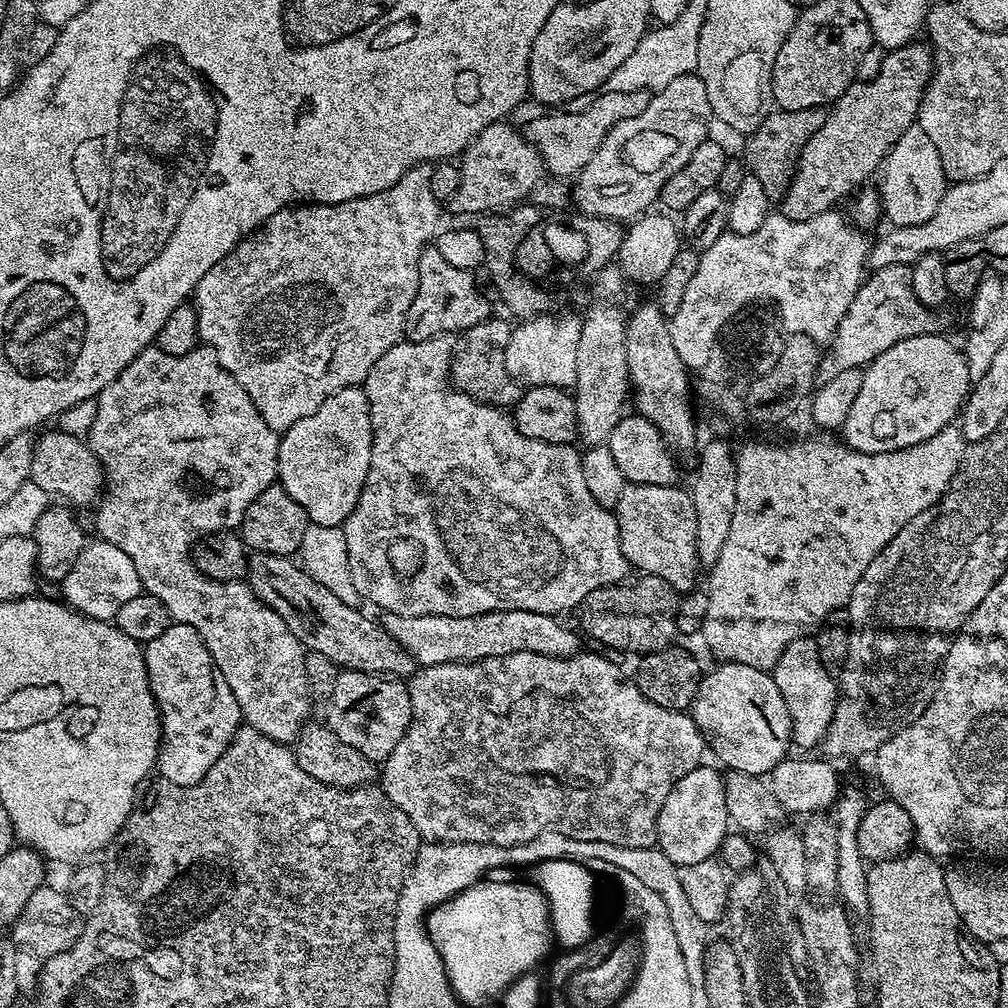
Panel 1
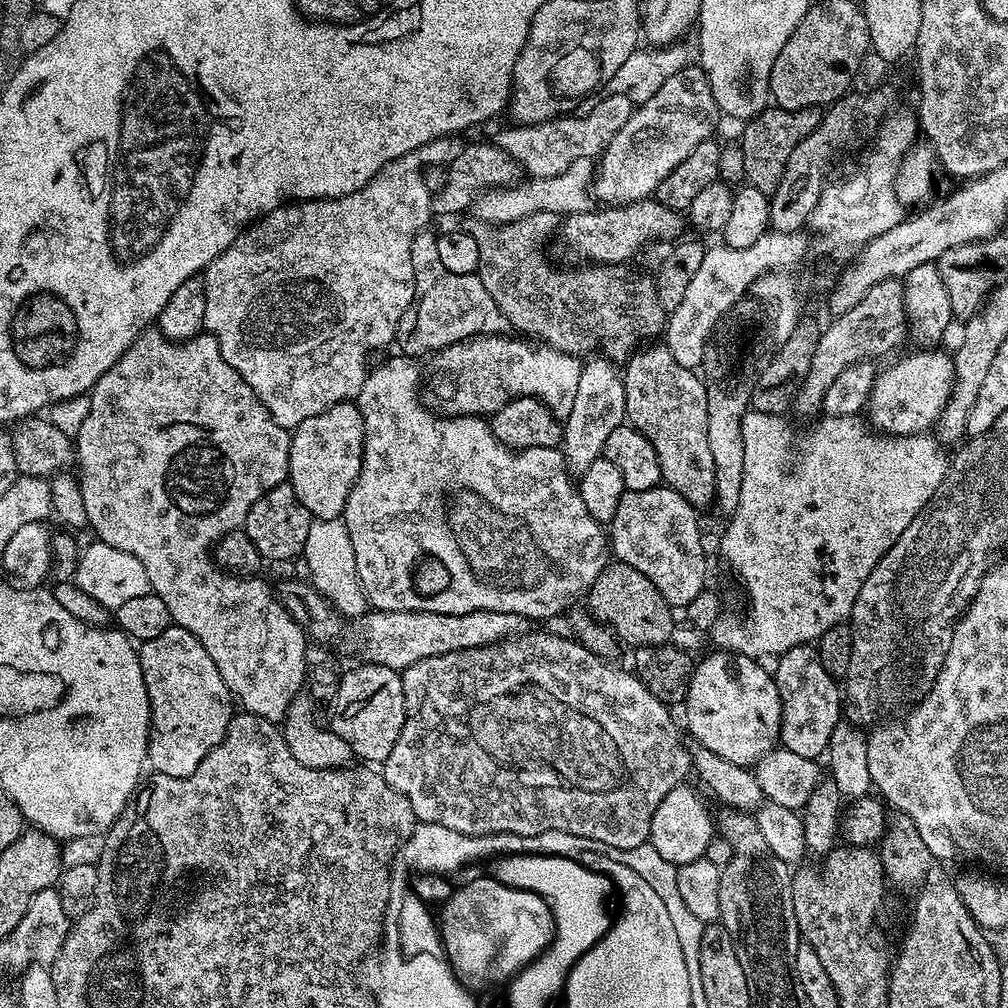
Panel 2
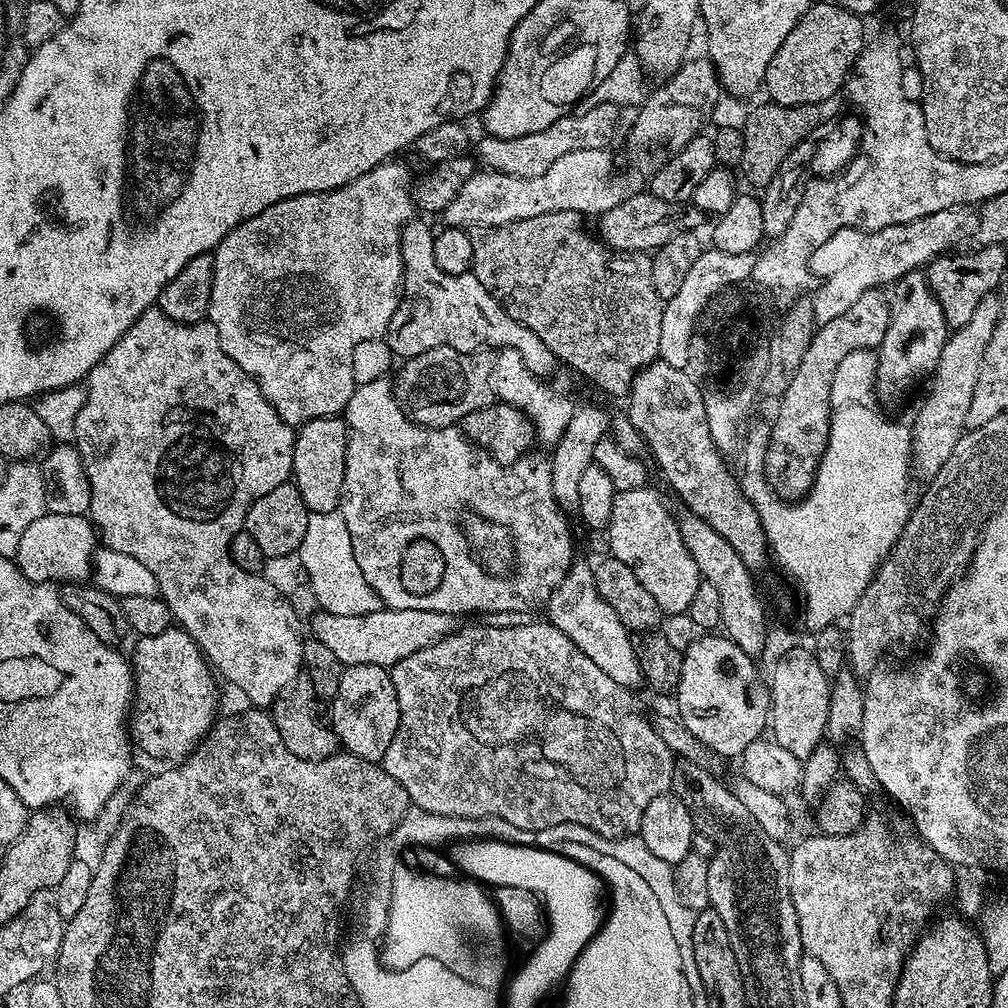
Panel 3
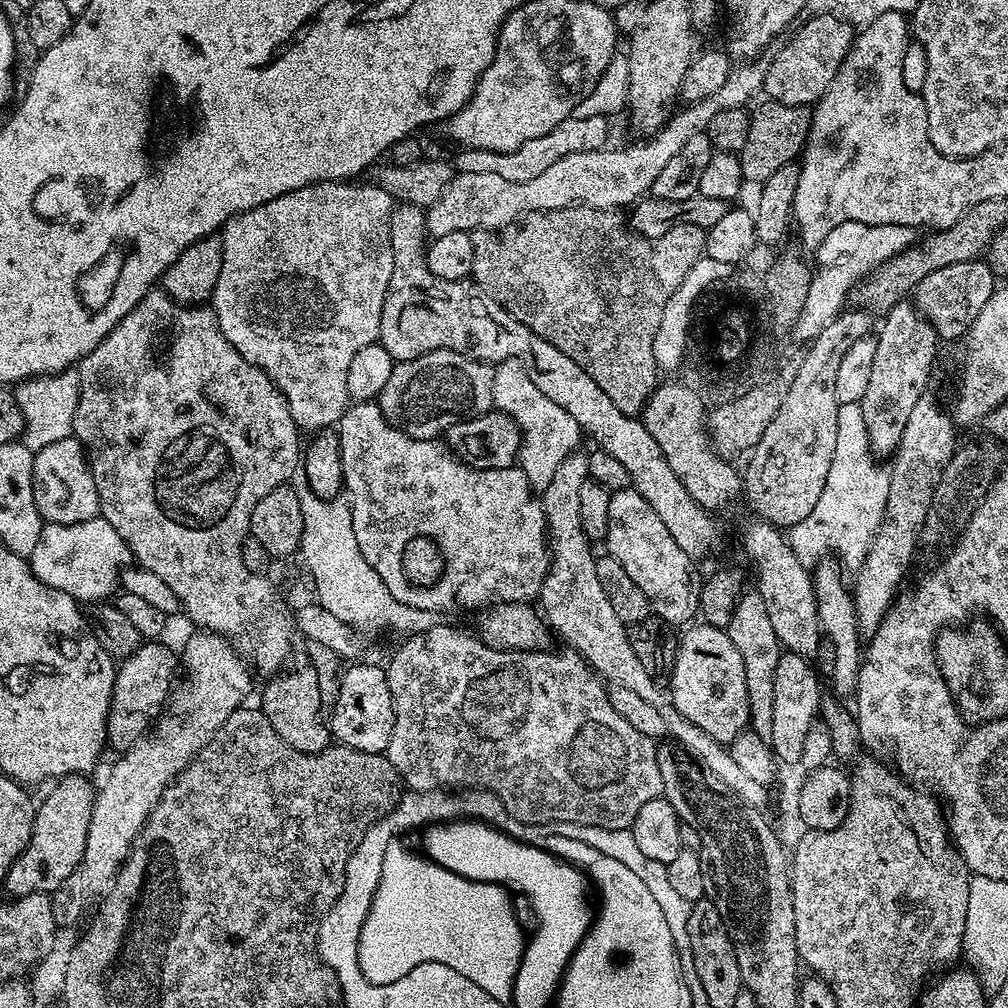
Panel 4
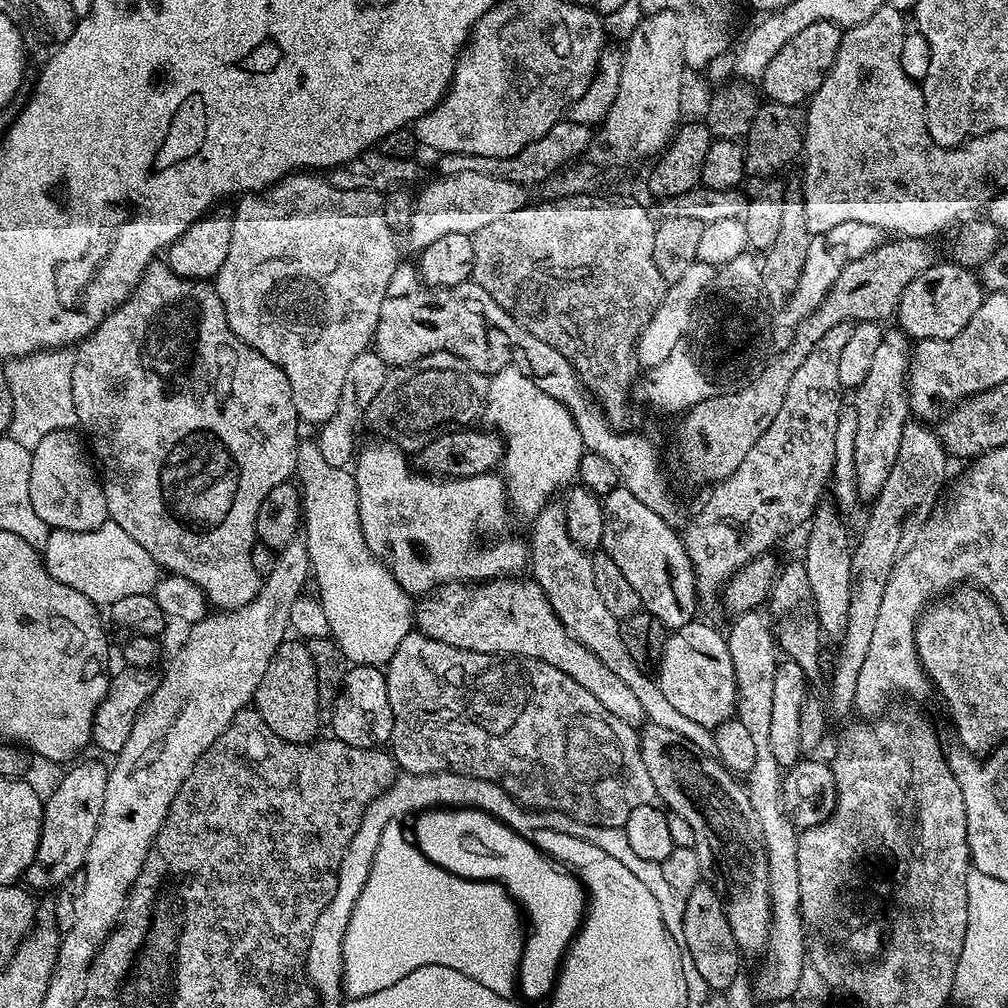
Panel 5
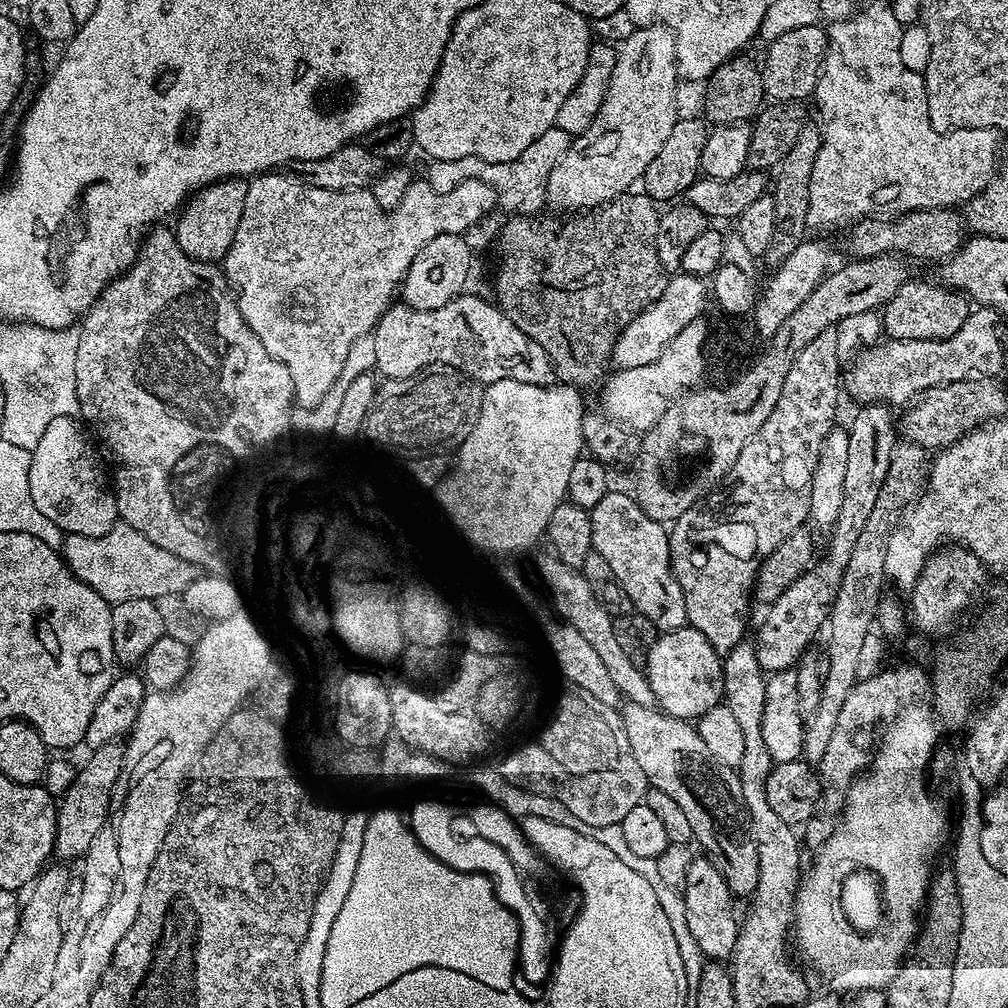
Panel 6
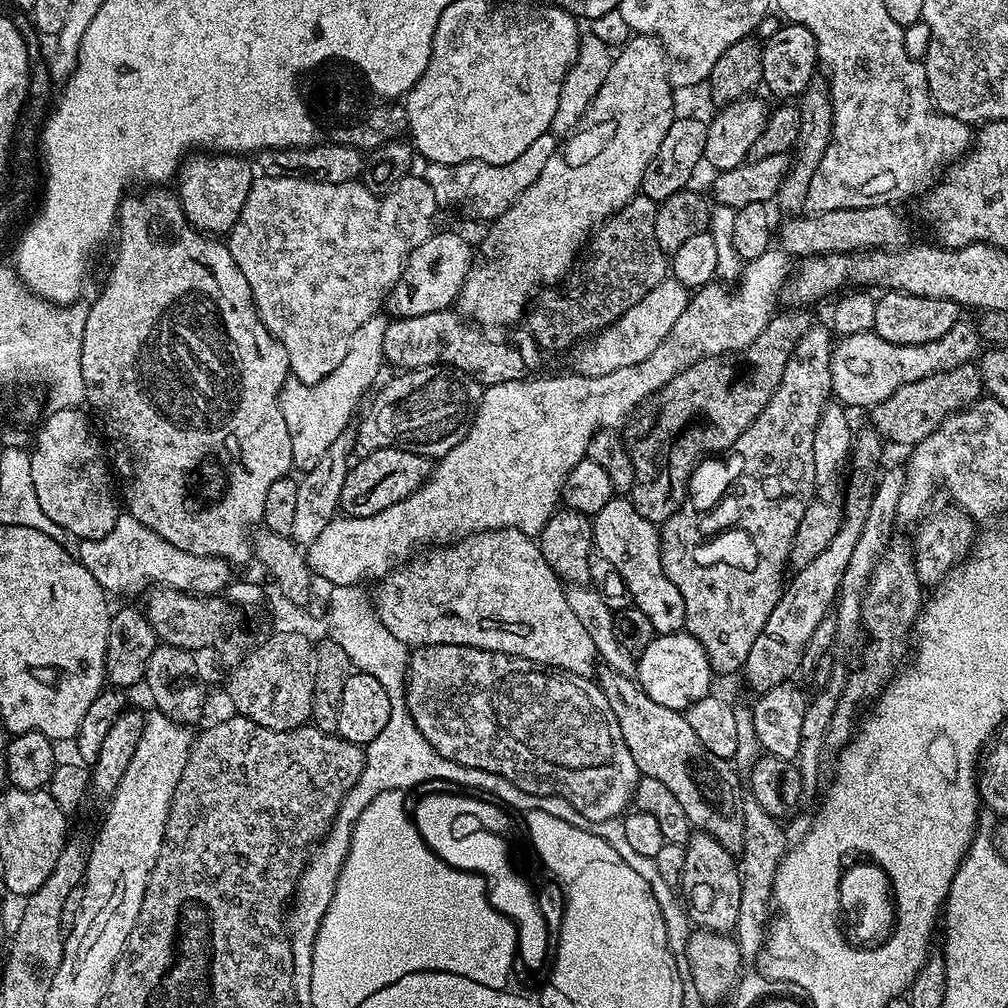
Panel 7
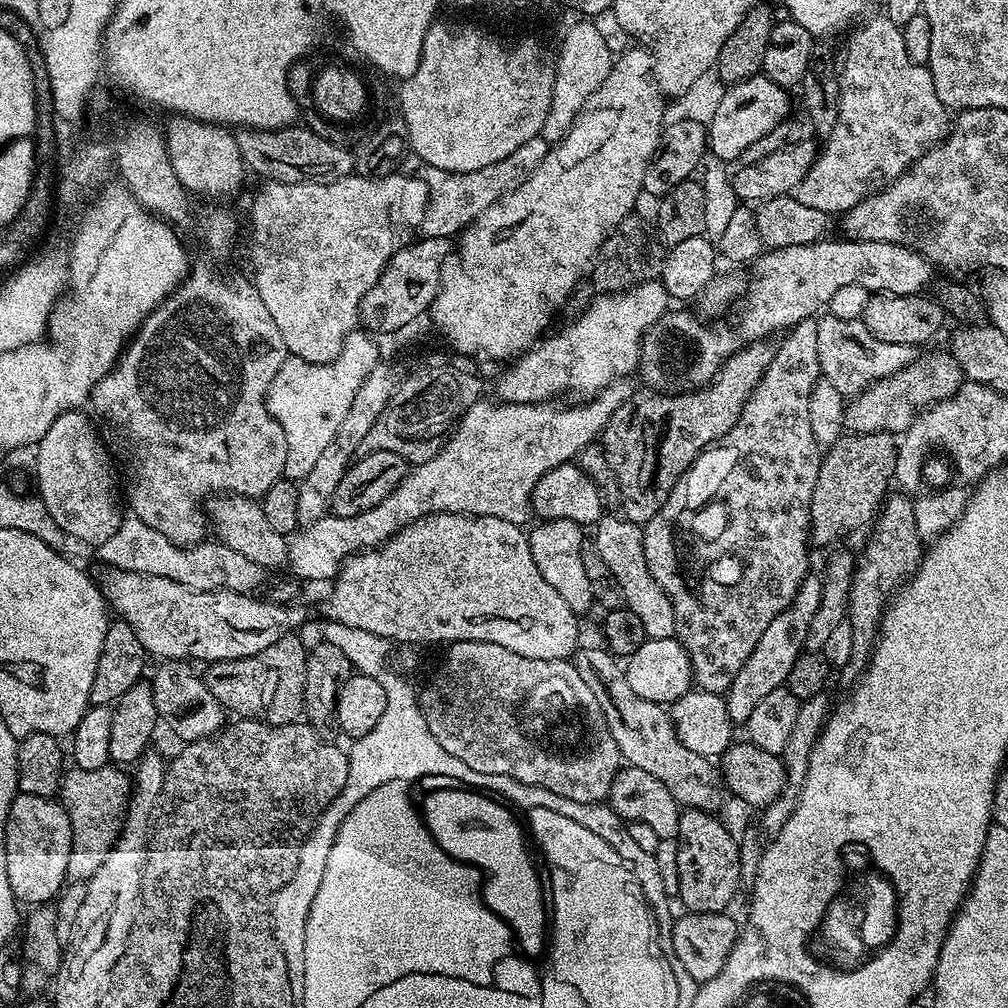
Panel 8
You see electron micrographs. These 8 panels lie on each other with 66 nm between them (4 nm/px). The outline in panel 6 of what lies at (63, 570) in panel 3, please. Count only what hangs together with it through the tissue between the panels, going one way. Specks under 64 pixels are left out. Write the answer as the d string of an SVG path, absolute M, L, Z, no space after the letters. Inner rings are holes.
M117 522L109 532L101 536L65 535L62 555L72 575L86 582L86 586L93 588L98 594L102 594L102 598L107 600L109 605L130 602L130 598L159 601L160 596L168 596L171 592L183 593L184 588L190 586L190 582L194 582L198 577L198 569L195 564L170 554L170 550L162 550L162 546L154 546L154 542L146 538L146 534L138 534L134 526L123 522Z

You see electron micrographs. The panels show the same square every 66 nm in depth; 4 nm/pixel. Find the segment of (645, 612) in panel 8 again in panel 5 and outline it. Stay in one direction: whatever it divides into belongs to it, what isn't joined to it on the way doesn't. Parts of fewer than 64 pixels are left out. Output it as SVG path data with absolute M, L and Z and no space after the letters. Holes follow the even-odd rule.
M623 486L615 488L609 496L603 497L604 543L602 550L614 558L618 570L626 582L634 586L640 599L640 607L654 614L665 629L675 630L693 623L697 619L696 575L690 558L684 549L681 533L670 527L650 506L638 502L630 490Z

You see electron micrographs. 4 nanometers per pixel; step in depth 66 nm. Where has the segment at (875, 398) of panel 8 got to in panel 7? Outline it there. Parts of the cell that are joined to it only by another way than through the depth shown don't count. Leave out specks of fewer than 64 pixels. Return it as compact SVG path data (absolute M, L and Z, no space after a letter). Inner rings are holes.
M975 363L961 364L958 368L947 368L944 372L935 372L921 380L910 382L890 398L886 398L875 408L871 409L871 427L880 433L885 441L893 440L896 444L914 446L922 442L944 419L954 412L959 412L981 399L982 381L980 369Z

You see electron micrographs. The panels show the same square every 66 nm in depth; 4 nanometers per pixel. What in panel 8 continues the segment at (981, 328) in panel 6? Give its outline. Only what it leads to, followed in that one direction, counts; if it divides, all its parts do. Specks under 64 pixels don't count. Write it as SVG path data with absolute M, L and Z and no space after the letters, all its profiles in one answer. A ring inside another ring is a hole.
M824 314L816 320L816 325L820 375L829 380L837 388L838 394L845 398L865 392L877 380L902 370L918 355L917 349L911 344L882 342L882 338L874 338L874 334L866 330L863 319L843 320L831 314Z

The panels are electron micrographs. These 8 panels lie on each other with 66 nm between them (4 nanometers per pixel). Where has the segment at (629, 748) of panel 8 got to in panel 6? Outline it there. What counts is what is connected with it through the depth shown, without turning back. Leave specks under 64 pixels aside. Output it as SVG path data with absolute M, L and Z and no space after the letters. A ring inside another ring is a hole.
M628 702L623 705L622 719L626 738L630 738L630 746L634 749L634 759L637 760L638 766L642 766L642 774L646 774L649 785L674 798L675 802L682 806L693 830L693 841L704 847L703 855L711 860L722 878L726 878L726 886L730 886L733 897L751 897L758 886L758 846L750 831L748 811L742 798L737 769L718 762L718 758L714 758L714 753L707 748L706 742L702 742L702 738L689 721L667 716L659 707L651 708Z

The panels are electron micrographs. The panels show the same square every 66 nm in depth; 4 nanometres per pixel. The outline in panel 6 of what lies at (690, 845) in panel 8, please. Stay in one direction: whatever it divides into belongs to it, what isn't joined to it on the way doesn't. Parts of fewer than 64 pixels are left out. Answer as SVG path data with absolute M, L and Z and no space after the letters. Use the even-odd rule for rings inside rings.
M694 858L690 862L690 870L686 872L686 886L682 890L684 913L686 914L686 926L692 935L692 943L698 946L698 950L709 961L728 962L732 959L732 952L736 948L736 933L738 931L738 912L732 909L734 897L730 886L726 886L726 878L712 865L707 858Z

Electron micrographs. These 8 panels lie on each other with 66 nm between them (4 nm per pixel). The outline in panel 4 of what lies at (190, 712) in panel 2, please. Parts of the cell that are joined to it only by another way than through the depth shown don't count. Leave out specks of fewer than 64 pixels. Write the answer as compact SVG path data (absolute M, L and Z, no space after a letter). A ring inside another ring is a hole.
M164 642L141 643L133 653L119 661L108 711L106 744L109 749L131 748L137 740L142 740L148 735L158 717L165 711L178 680L178 656L160 643Z

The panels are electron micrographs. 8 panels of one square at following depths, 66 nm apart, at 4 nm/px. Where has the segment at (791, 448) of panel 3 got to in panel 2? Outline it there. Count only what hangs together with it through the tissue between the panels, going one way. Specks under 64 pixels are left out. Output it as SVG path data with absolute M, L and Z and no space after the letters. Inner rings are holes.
M900 280L878 282L878 286L870 286L866 294L862 294L862 302L846 310L846 314L829 319L824 333L814 346L814 358L810 358L810 370L806 370L806 378L796 391L794 412L800 416L821 415L826 398L826 390L846 366L857 364L865 358L877 358L892 352L910 332L908 315L904 309L904 286Z

